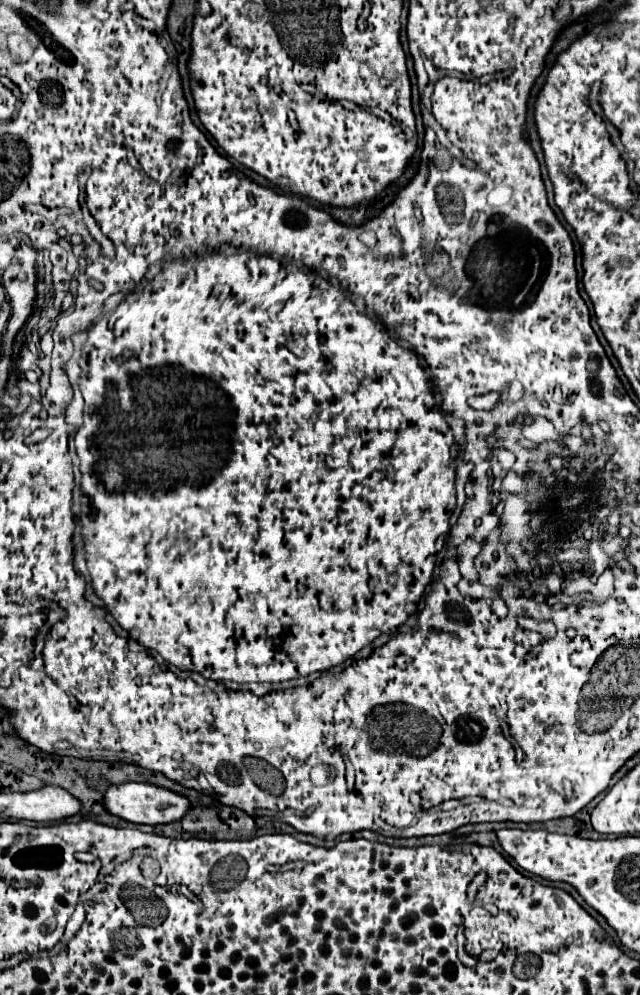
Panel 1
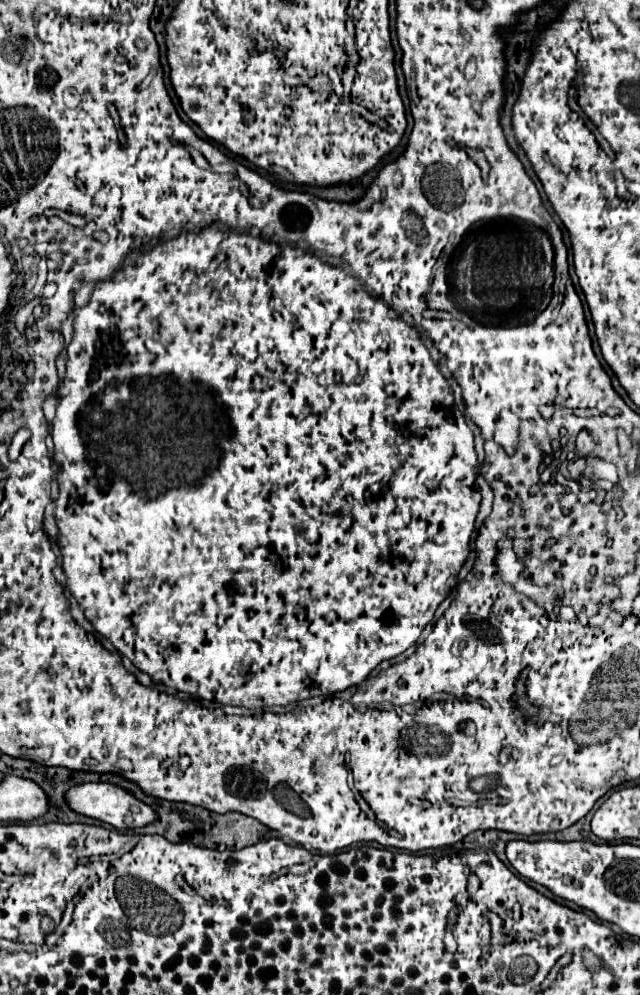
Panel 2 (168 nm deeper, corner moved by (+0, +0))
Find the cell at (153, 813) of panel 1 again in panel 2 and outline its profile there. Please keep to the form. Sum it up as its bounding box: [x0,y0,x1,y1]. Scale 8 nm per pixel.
[67,782,157,830]

